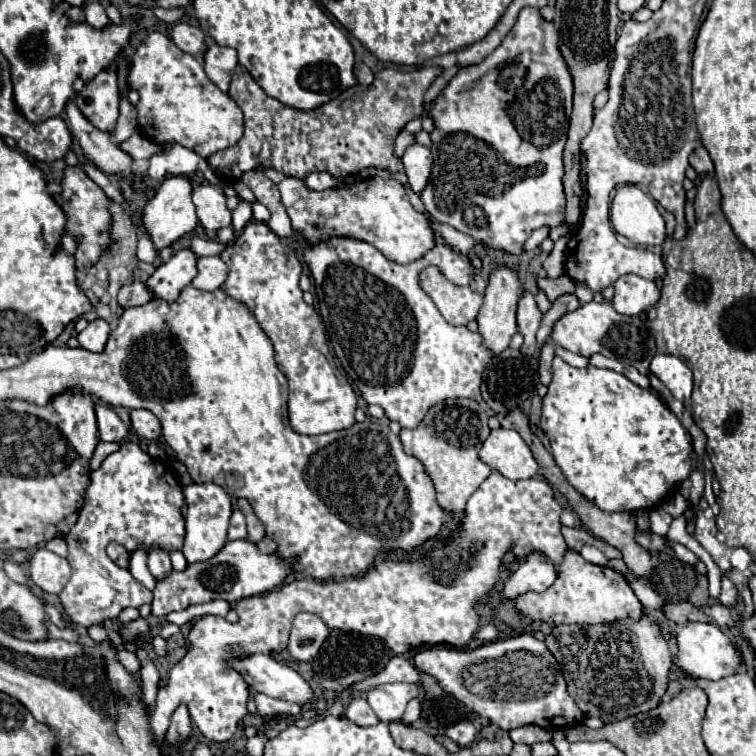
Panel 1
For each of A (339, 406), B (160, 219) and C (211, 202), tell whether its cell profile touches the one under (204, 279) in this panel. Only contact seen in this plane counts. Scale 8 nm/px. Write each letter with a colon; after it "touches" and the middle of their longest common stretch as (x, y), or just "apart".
A: touches (227, 270)
B: apart
C: apart

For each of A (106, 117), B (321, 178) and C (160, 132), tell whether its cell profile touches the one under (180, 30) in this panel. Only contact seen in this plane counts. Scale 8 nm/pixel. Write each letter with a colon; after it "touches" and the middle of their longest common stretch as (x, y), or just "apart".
A: apart
B: apart
C: touches (181, 49)

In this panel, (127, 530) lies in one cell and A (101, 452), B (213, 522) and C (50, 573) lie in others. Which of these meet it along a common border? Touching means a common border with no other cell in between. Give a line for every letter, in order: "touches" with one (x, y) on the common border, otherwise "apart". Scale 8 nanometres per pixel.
A: touches (106, 457)
B: touches (184, 532)
C: touches (69, 578)

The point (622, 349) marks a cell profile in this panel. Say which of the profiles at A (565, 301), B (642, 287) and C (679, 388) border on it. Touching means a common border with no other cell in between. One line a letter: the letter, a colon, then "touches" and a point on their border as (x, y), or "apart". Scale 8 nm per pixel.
A: touches (560, 317)
B: touches (623, 313)
C: touches (649, 362)

